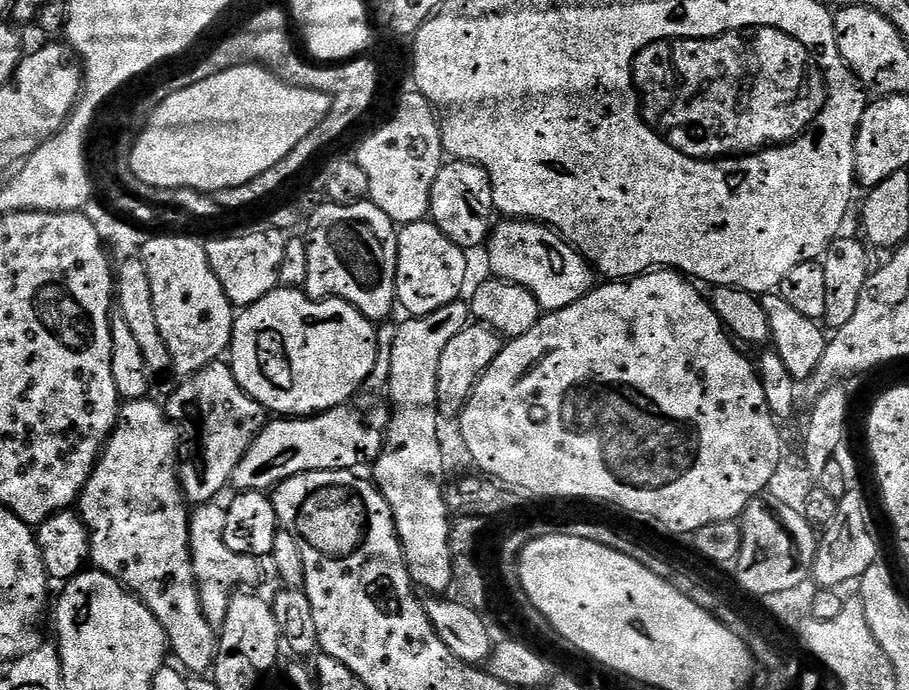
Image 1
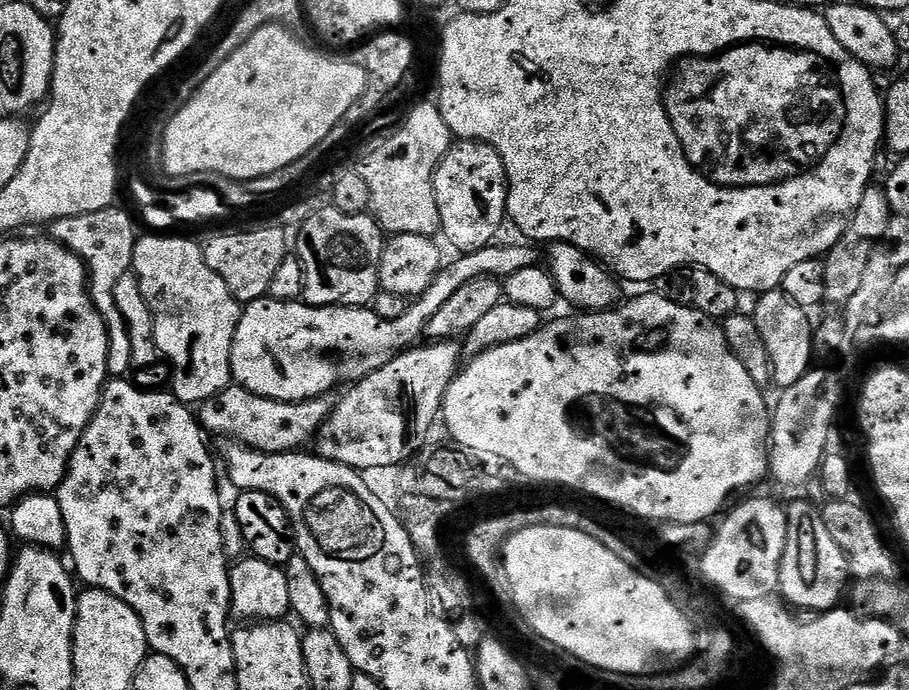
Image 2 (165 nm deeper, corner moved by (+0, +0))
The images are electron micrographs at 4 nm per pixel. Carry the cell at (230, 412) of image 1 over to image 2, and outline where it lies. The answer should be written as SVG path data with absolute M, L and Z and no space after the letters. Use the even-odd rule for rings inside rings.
M229 386L199 405L198 419L205 433L233 436L233 441L253 448L255 452L294 452L307 449L319 437L320 428L332 413L332 399L331 395L326 395L295 404L271 400L239 386Z

